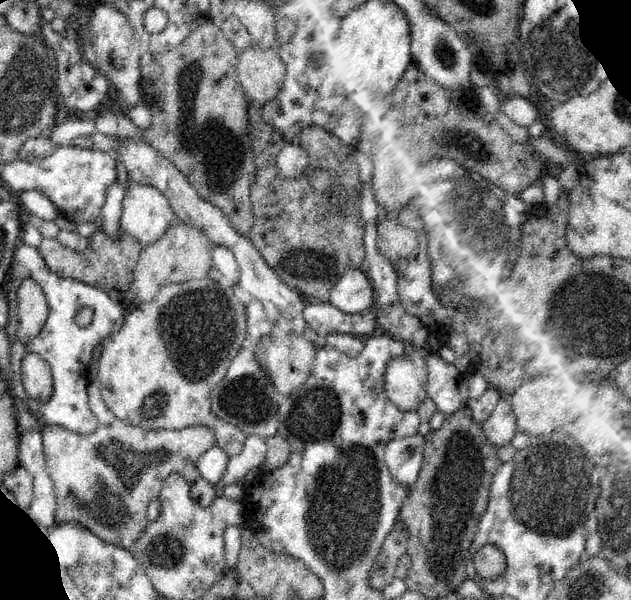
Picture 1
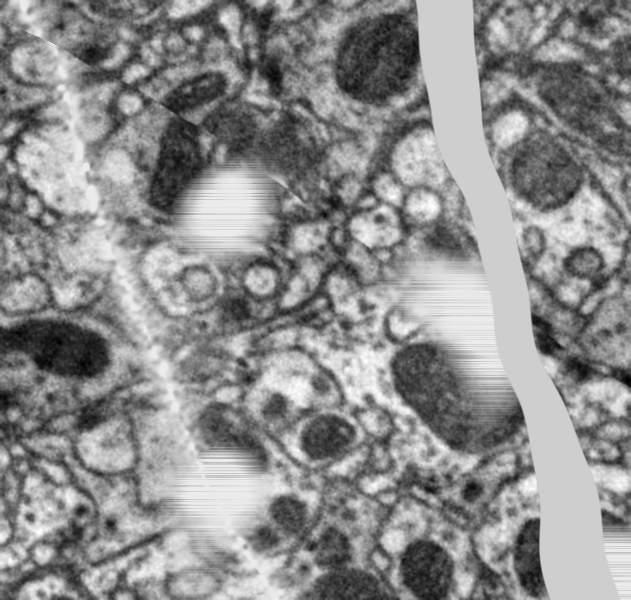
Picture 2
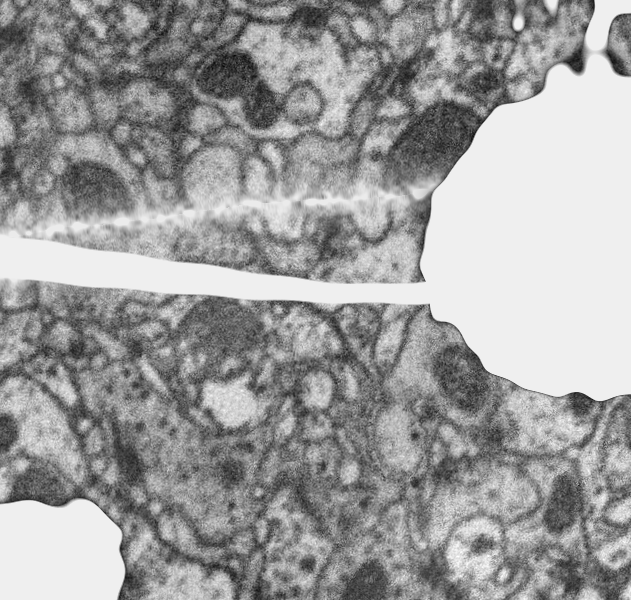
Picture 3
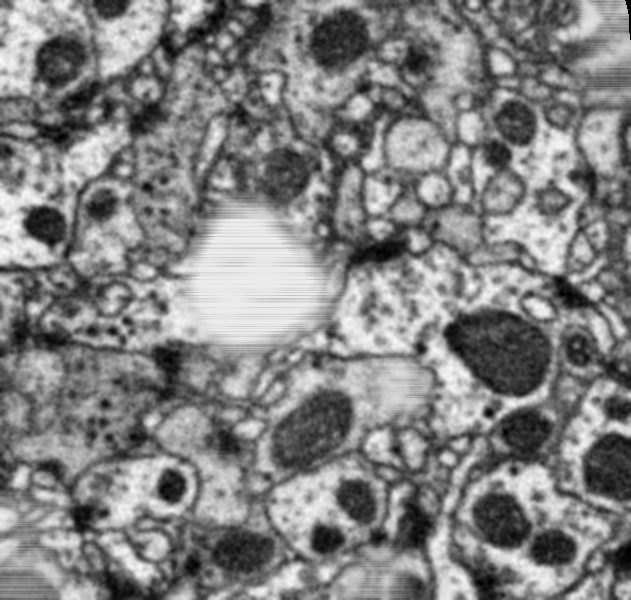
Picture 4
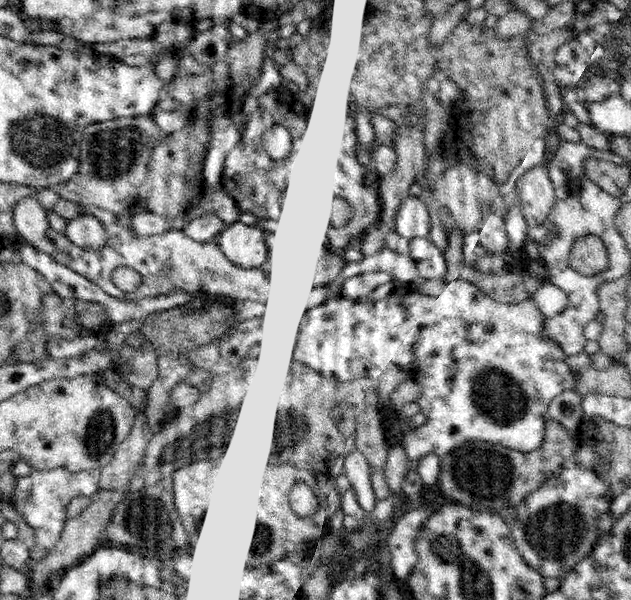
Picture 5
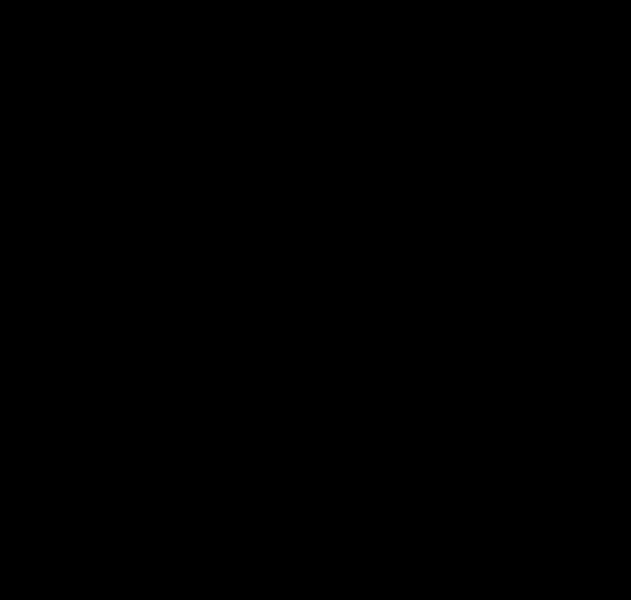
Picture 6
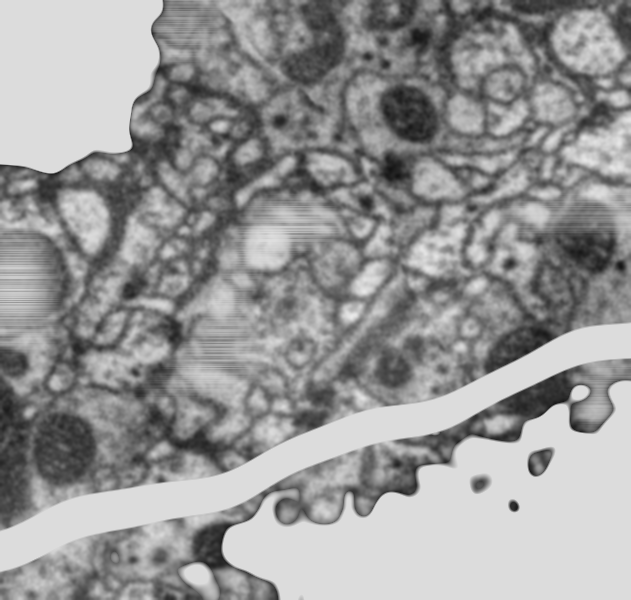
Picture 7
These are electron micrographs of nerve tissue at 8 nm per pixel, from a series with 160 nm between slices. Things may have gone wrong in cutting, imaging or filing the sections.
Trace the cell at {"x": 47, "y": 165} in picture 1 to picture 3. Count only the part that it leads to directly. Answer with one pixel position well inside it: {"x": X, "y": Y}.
{"x": 548, "y": 597}

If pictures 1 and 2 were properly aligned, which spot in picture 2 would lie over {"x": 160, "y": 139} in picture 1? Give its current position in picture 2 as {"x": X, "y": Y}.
{"x": 43, "y": 409}

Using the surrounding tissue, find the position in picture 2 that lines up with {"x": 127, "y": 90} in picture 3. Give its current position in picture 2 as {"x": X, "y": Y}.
{"x": 537, "y": 72}

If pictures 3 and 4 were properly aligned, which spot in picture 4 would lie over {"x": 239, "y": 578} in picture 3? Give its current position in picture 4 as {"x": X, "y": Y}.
{"x": 65, "y": 270}

